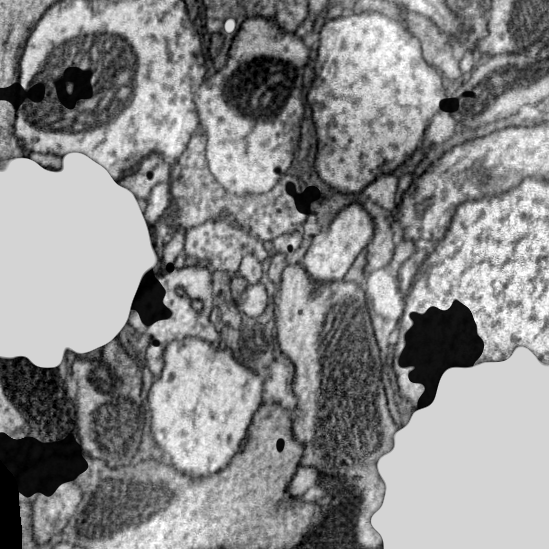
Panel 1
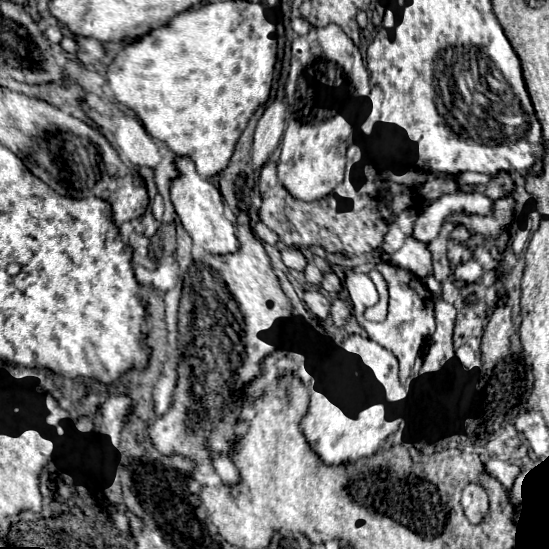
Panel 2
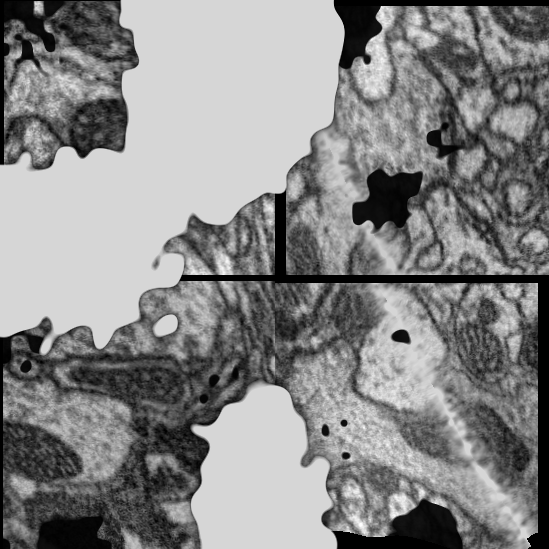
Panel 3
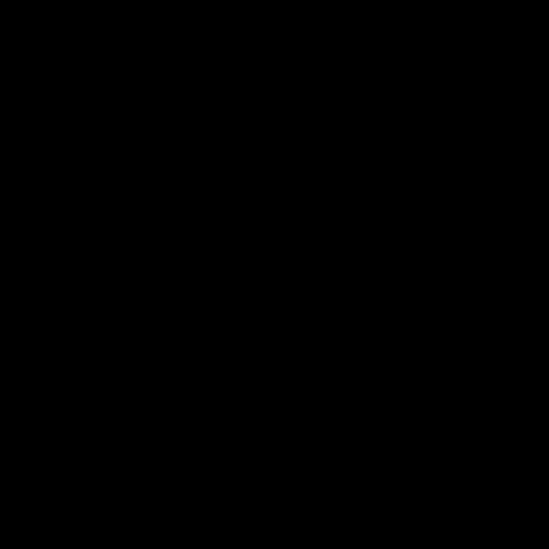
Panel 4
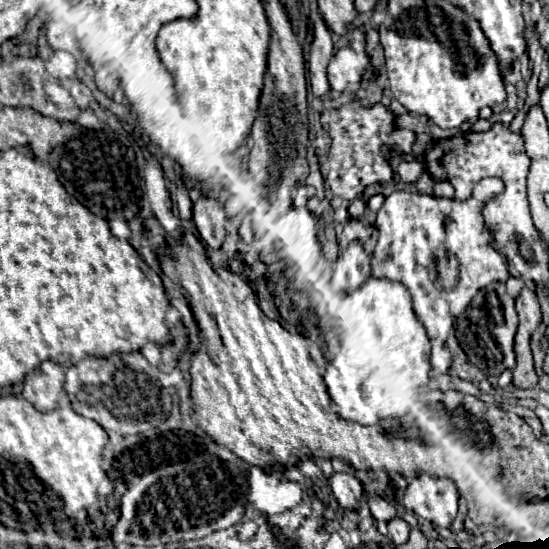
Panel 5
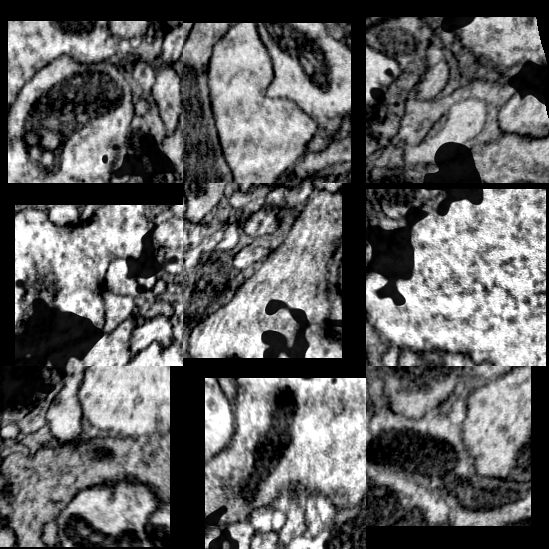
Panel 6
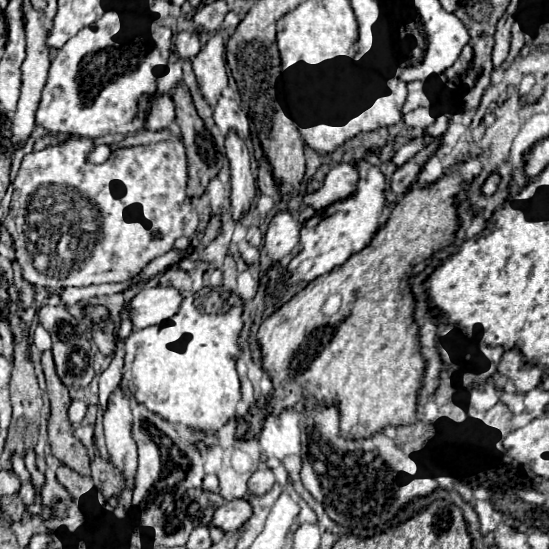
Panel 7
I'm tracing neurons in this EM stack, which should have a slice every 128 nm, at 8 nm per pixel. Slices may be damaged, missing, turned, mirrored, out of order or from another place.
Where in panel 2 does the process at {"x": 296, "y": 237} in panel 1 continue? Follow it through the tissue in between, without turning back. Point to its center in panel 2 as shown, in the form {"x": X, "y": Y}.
{"x": 268, "y": 236}

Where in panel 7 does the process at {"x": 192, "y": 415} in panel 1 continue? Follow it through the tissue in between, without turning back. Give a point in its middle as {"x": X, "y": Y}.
{"x": 187, "y": 371}

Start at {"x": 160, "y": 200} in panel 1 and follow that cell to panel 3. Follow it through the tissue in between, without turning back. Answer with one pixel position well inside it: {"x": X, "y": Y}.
{"x": 479, "y": 209}

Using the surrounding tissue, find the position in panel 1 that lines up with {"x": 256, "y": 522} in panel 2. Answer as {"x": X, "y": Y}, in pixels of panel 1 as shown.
{"x": 297, "y": 508}

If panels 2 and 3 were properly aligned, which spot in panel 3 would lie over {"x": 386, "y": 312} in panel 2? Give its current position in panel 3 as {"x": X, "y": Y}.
{"x": 443, "y": 260}

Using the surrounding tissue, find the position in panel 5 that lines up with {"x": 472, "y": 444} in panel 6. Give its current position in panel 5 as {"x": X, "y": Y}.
{"x": 78, "y": 464}

